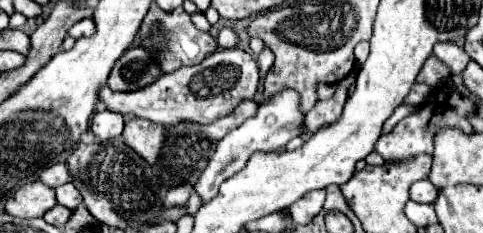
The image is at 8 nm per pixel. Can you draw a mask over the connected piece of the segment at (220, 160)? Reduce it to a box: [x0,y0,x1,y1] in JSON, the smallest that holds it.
[194,87,306,203]

